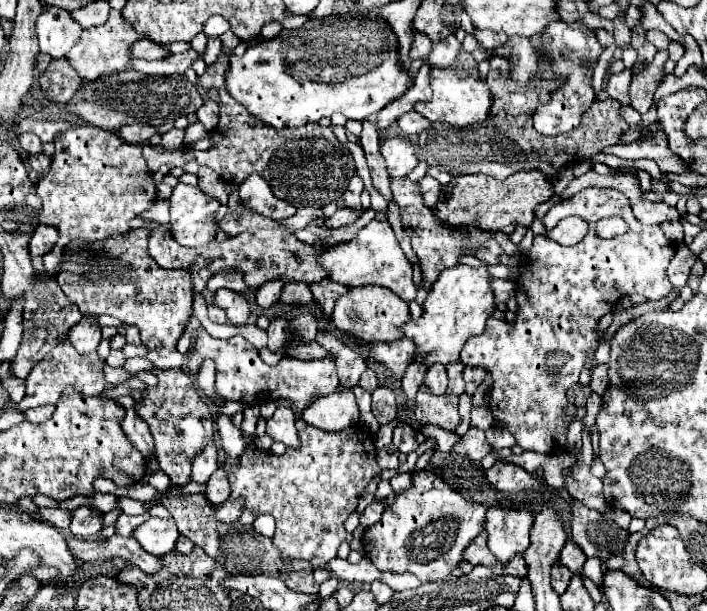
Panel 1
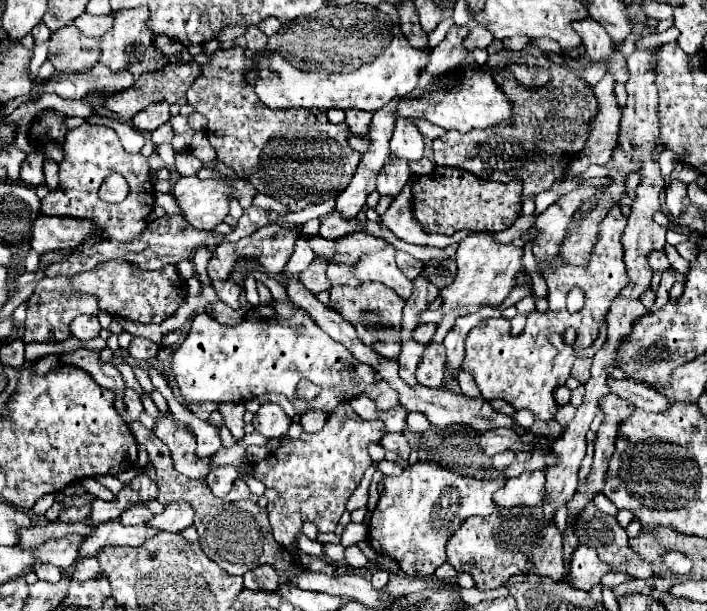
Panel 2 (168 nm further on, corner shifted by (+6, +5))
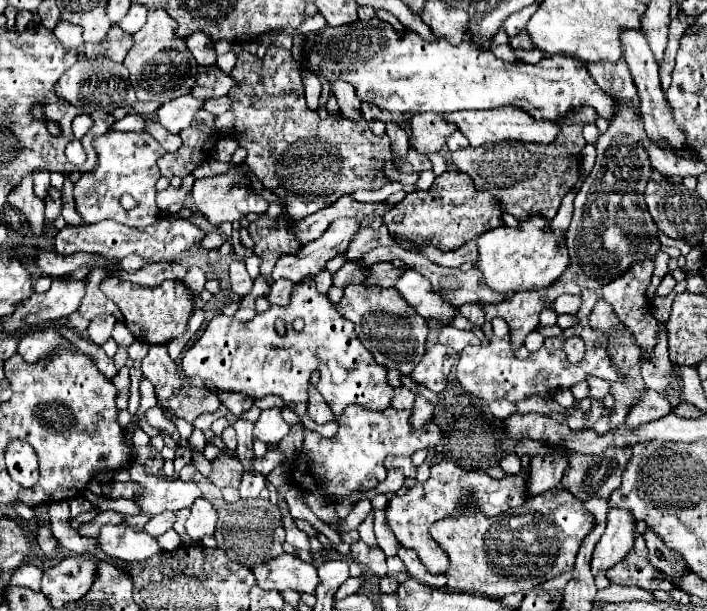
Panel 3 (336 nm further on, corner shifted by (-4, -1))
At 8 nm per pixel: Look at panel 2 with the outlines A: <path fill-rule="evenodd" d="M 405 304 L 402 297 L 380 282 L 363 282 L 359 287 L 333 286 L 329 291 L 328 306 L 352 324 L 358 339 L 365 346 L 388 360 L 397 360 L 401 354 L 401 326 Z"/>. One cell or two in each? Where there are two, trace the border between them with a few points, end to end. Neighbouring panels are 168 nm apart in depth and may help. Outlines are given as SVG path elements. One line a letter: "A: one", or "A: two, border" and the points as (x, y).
A: one

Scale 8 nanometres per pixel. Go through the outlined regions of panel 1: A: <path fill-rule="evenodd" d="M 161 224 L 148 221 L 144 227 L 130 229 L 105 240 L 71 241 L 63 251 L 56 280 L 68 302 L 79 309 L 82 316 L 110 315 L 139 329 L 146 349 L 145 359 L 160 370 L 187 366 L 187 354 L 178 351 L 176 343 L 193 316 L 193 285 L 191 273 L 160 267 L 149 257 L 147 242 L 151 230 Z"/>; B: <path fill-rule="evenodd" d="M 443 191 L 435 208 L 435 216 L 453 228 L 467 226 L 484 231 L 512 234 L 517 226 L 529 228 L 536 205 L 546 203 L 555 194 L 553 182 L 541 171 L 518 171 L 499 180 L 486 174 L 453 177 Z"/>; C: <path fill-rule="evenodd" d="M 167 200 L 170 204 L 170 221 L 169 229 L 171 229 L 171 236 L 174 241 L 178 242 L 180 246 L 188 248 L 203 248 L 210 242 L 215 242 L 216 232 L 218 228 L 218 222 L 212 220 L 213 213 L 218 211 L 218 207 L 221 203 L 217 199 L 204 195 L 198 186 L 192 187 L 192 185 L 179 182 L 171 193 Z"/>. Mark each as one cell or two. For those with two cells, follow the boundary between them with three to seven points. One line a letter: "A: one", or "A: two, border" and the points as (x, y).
A: one
B: one
C: one

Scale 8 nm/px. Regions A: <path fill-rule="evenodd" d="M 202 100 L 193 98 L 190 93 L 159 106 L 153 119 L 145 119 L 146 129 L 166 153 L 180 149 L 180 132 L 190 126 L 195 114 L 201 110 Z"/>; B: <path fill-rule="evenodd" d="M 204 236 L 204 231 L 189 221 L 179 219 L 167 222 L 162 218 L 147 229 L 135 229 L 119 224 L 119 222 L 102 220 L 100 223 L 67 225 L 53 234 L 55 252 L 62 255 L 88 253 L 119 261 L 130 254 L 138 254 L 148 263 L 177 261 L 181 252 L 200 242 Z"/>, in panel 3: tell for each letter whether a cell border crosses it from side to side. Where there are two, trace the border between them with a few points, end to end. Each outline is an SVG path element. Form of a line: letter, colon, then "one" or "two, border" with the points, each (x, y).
A: two, border (154, 117), (164, 128), (178, 135)
B: one

